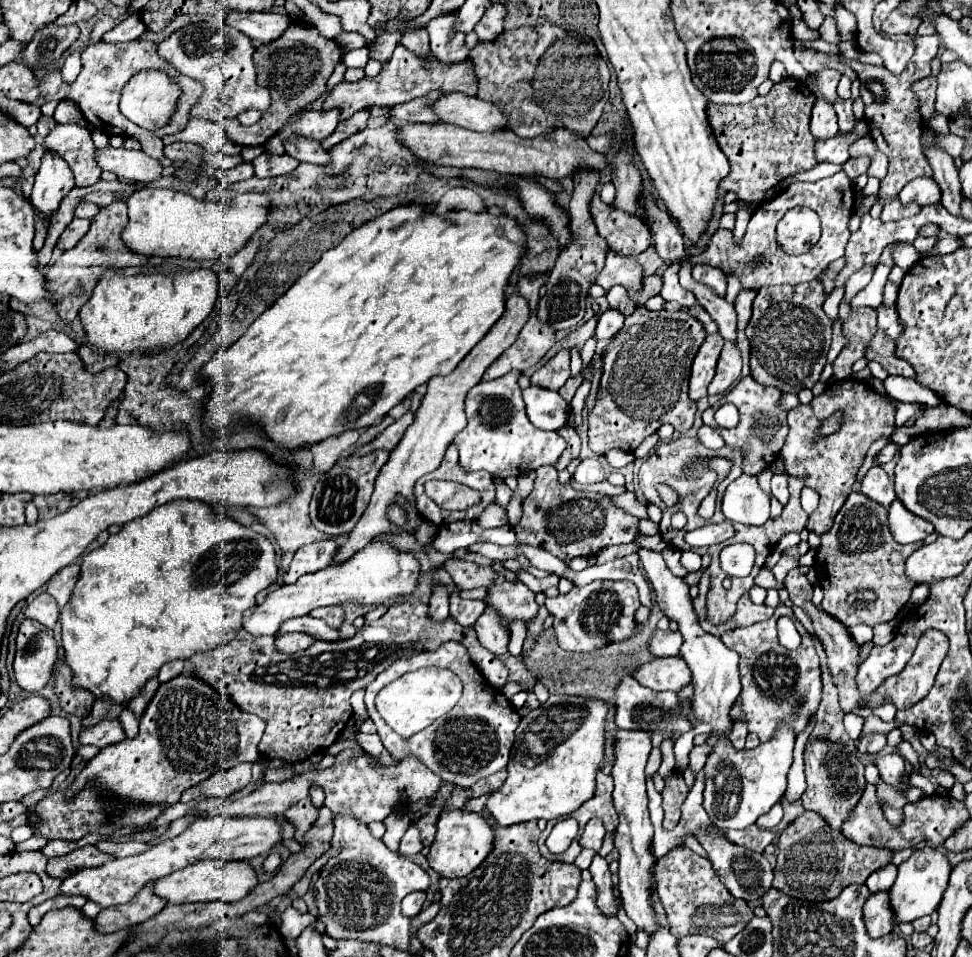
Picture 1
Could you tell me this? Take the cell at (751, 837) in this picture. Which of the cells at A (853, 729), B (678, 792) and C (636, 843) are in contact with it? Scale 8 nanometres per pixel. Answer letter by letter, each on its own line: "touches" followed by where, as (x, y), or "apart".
A: apart
B: apart
C: apart

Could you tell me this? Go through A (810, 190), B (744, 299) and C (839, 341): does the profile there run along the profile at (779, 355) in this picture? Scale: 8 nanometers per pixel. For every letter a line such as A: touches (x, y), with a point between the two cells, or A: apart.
A: touches (786, 284)
B: touches (751, 311)
C: touches (830, 341)

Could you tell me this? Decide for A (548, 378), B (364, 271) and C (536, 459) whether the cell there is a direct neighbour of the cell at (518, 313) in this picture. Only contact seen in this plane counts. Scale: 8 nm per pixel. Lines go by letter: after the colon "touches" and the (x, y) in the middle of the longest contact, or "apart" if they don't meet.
A: apart
B: touches (476, 343)
C: touches (464, 409)

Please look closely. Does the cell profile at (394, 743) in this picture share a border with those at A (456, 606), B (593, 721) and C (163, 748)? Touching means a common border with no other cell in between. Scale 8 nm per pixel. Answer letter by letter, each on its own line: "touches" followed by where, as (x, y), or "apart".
A: apart
B: touches (512, 743)
C: apart

